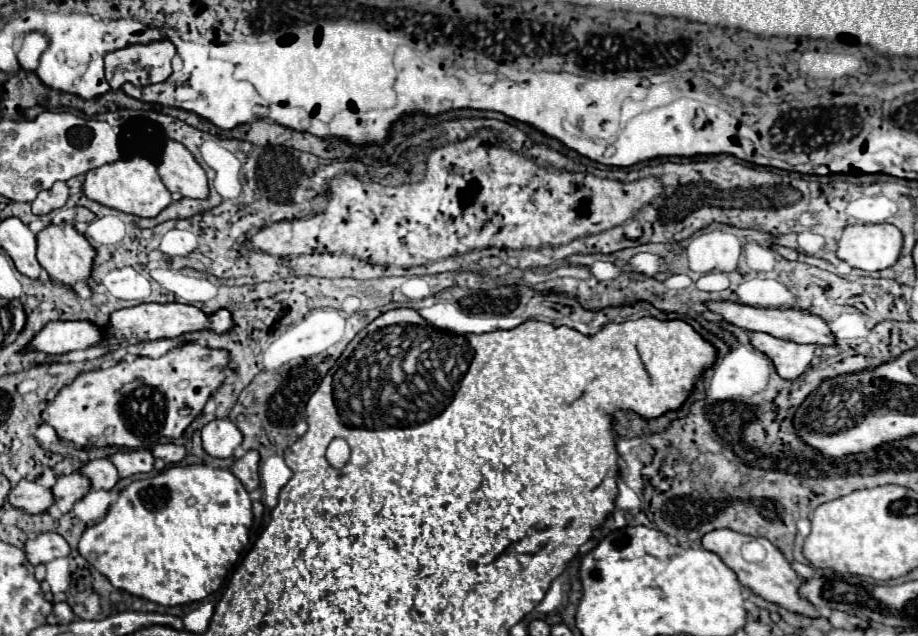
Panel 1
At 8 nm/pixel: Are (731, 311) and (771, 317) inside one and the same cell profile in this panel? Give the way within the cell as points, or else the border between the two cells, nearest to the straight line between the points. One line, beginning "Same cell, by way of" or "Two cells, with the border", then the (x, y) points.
Same cell, by way of (751, 315)

